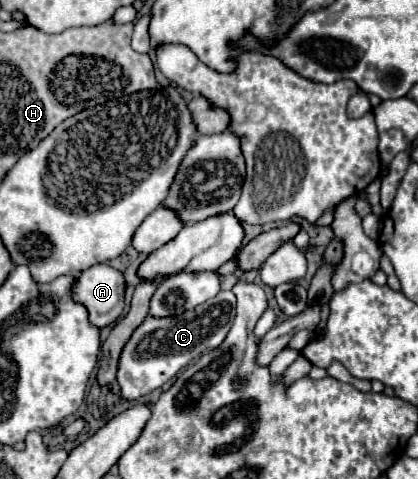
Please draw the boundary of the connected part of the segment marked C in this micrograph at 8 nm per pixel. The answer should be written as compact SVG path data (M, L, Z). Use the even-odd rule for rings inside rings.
M219 292L215 298L203 302L195 310L187 310L181 316L171 316L171 318L153 318L147 316L145 322L133 332L129 342L125 344L125 354L121 354L119 360L119 372L117 372L117 382L121 386L121 394L125 400L137 400L157 388L161 388L167 380L171 380L181 368L185 368L189 362L199 358L201 354L215 350L227 336L231 324L235 318L235 294L233 292Z

